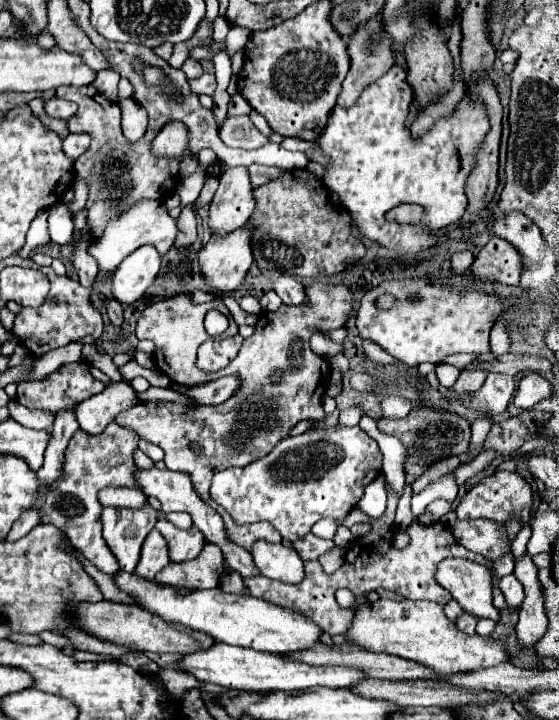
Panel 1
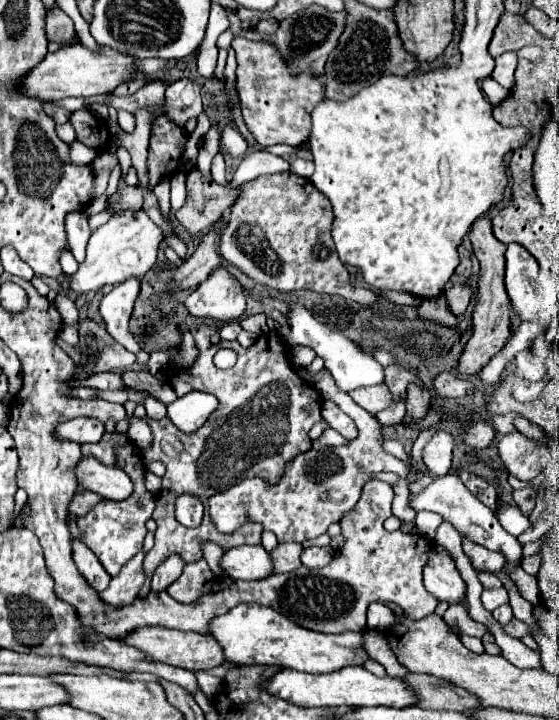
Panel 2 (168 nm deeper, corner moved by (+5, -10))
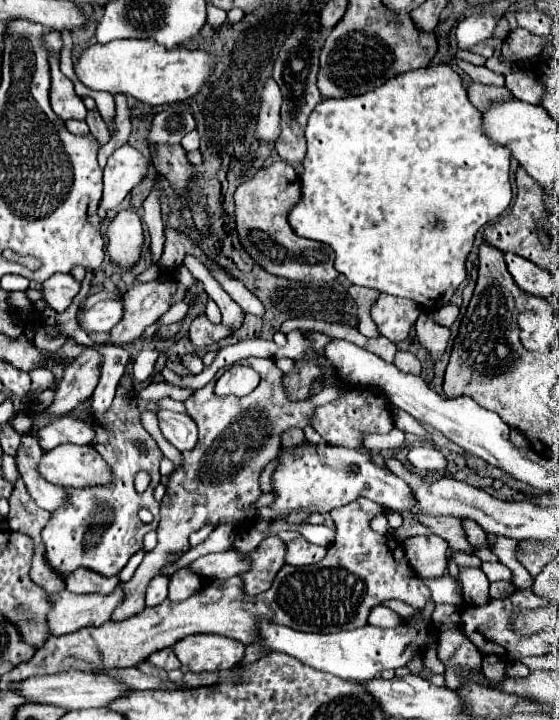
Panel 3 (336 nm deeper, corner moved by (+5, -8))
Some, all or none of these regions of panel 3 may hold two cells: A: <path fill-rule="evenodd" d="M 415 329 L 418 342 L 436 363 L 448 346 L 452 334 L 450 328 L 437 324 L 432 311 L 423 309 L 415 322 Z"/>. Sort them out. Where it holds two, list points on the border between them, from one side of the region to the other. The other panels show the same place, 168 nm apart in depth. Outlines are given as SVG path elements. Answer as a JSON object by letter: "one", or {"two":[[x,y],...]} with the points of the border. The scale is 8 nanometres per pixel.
{"A":"one"}

